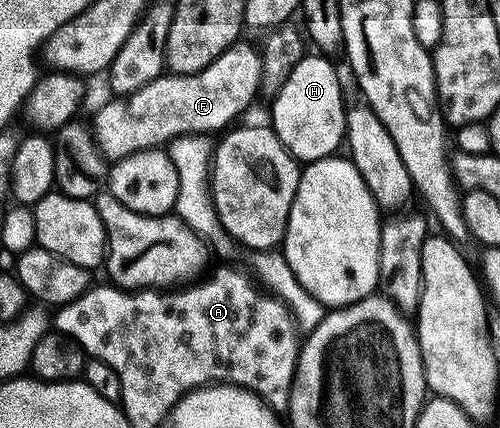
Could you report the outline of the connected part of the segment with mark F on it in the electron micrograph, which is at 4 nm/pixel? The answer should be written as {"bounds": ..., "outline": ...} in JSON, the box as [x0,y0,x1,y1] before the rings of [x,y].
{"bounds":[90,42,264,161],"outline":[[[244,42],[233,43],[198,73],[165,73],[130,96],[113,98],[113,103],[106,104],[90,123],[104,158],[115,161],[151,147],[163,148],[181,135],[223,132],[236,121],[231,119],[238,118],[251,105],[260,90],[264,59]]]}

